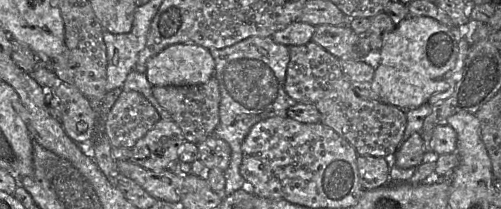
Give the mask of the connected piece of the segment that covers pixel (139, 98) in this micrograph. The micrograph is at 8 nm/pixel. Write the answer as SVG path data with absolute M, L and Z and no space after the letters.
M122 90L105 119L105 134L112 147L132 148L161 118L139 92Z

